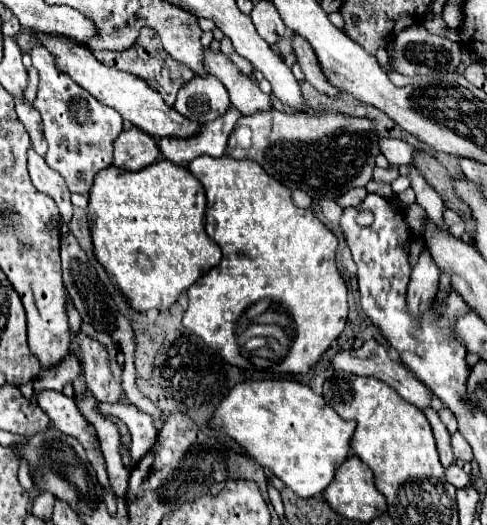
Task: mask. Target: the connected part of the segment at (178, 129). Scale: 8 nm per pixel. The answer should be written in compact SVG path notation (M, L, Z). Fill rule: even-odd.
M49 35L47 39L41 39L41 41L57 57L57 65L63 73L71 75L71 79L77 85L81 85L83 89L87 89L99 103L113 107L123 117L123 121L129 121L133 127L145 131L147 135L151 135L155 139L159 139L159 137L191 137L199 129L199 123L183 119L177 111L173 111L173 107L167 107L163 103L161 95L155 89L151 89L143 79L133 77L129 73L121 73L117 69L111 69L111 67L99 63L91 55L89 49L83 49L75 41L67 39L67 37L57 37L57 35Z

